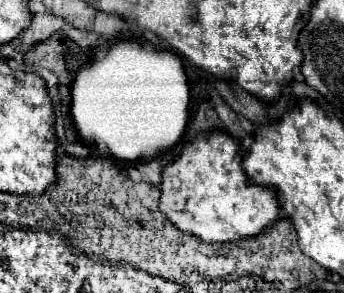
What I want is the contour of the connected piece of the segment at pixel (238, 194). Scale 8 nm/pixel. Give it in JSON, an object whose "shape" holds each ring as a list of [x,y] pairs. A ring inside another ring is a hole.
{"shape":[[[206,130],[200,132],[192,142],[182,148],[182,154],[164,166],[162,170],[162,196],[160,196],[160,212],[184,234],[196,236],[204,242],[236,242],[246,236],[258,236],[266,228],[270,228],[278,220],[278,200],[276,192],[270,188],[262,188],[246,180],[242,172],[242,156],[238,142],[222,132],[222,130]]]}

